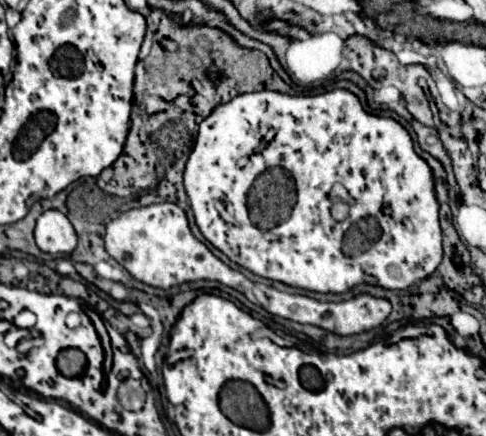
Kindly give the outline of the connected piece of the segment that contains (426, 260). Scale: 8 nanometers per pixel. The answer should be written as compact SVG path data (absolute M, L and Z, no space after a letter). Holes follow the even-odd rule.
M345 89L299 97L289 97L277 91L259 91L237 95L229 103L219 105L199 125L195 149L191 151L185 167L185 193L199 231L215 249L251 273L271 281L281 281L289 287L317 293L345 293L363 283L369 275L375 277L377 285L383 289L407 289L409 285L427 279L443 257L439 205L433 191L433 175L429 165L417 157L409 133L397 121L369 115L363 111L359 99ZM289 171L297 185L297 205L293 207L291 223L283 223L273 231L255 227L251 223L251 213L247 219L249 205L269 205L269 189L285 189L285 185L289 189ZM335 187L345 189L345 199L335 193ZM217 201L233 217L233 223L227 223L221 217L215 207ZM333 201L347 201L351 207L351 215L343 223L335 223L331 219L329 209ZM363 223L375 223L375 233L381 233L381 237L363 235ZM347 229L355 231L355 241L359 241L359 257L345 257L341 253L341 241Z

